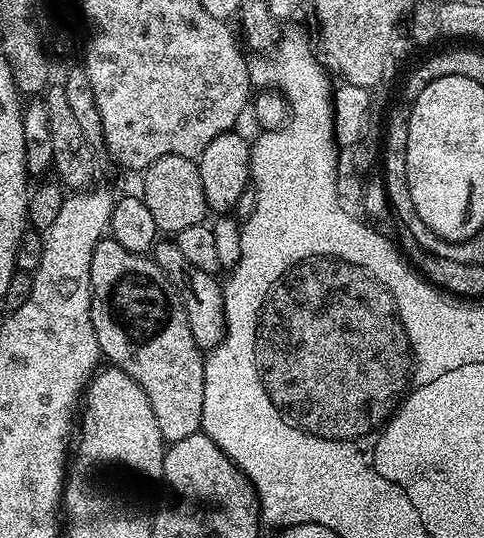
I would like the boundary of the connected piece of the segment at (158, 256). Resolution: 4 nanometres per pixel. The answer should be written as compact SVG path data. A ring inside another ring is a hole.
M158 239L153 247L152 256L154 262L160 266L166 273L166 278L170 280L170 284L178 291L179 297L182 299L184 311L188 311L188 319L192 327L192 339L196 339L199 349L209 351L216 348L219 343L226 337L226 308L224 307L224 295L222 294L223 286L219 278L213 273L202 271L184 257L183 252L177 247L174 239Z

